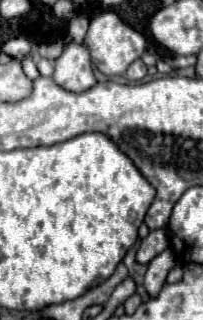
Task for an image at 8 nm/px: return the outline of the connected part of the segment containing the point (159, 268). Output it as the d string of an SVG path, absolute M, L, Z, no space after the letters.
M167 248L165 252L161 252L161 254L149 264L147 274L145 274L145 282L143 282L143 286L145 286L147 294L149 294L149 298L155 298L155 296L159 294L161 286L165 284L167 272L169 272L173 266L177 266L177 264L179 264L179 262L175 260L175 256L173 256L173 252L171 252L169 248Z

